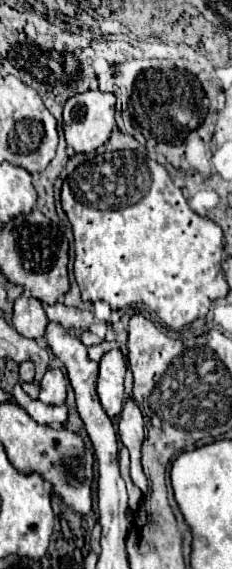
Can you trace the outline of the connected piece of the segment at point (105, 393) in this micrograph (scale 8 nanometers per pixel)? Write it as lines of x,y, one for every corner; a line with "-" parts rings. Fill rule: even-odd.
119,349
103,353
99,361
99,379
97,393
101,405
109,417
115,417
123,409
123,377
125,377
125,359

